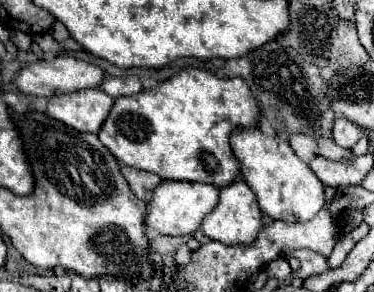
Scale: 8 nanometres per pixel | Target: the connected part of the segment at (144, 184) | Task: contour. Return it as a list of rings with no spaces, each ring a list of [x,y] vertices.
[[[123,166],[123,174],[129,180],[129,186],[133,188],[135,196],[149,202],[153,198],[153,190],[157,184],[163,182],[161,176],[153,174],[153,172],[145,172],[145,170],[137,170],[131,166]]]

